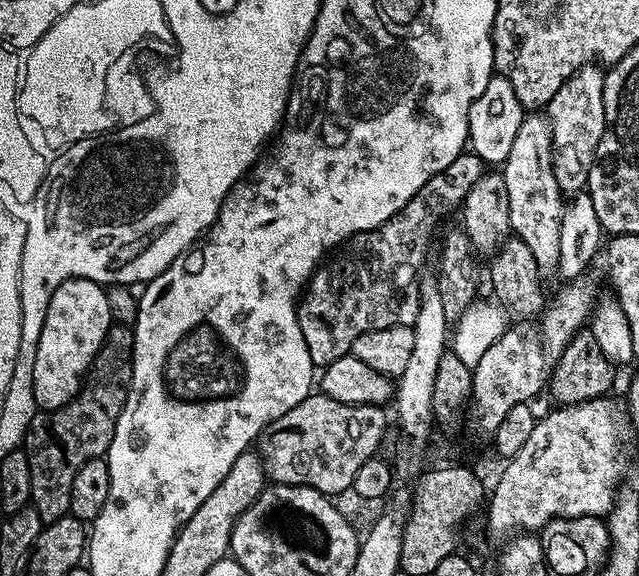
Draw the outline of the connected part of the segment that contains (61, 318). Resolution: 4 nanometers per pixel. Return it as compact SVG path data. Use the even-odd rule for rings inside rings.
M72 278L56 286L56 294L52 294L52 302L48 302L48 314L44 314L44 330L40 330L32 366L34 403L39 409L59 408L74 399L102 348L111 323L110 303L103 285Z

